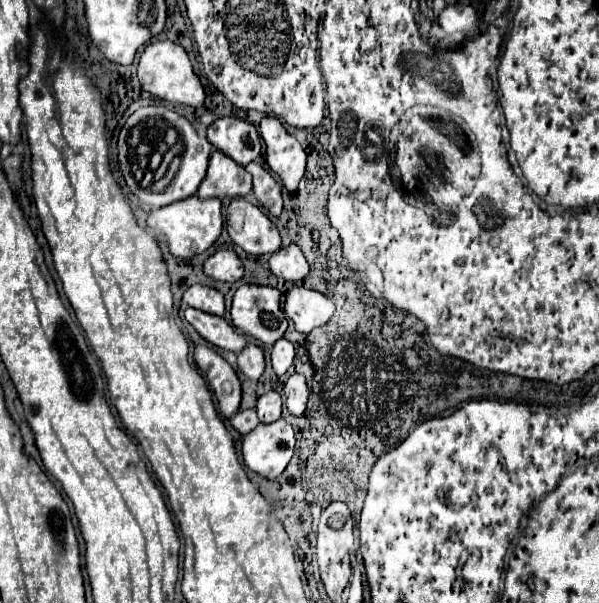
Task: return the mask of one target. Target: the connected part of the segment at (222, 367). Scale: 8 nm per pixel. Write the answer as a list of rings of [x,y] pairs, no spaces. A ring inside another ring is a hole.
[[[207,345],[195,349],[195,363],[199,371],[205,375],[205,379],[209,381],[217,397],[221,415],[227,419],[233,417],[241,403],[241,383],[233,367]]]

